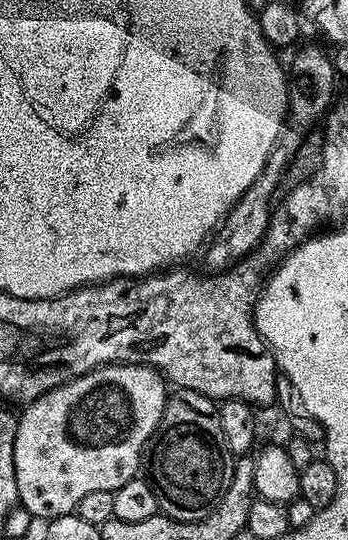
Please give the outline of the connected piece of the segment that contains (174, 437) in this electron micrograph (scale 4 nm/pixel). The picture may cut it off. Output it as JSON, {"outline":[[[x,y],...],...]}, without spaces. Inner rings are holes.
{"outline":[[[174,388],[165,398],[165,410],[157,425],[157,432],[147,446],[147,461],[153,464],[148,476],[153,488],[160,493],[157,498],[160,512],[176,521],[202,521],[211,515],[231,487],[235,468],[235,455],[227,447],[227,439],[223,439],[223,427],[219,425],[218,402],[214,398],[204,397],[199,391]]]}

